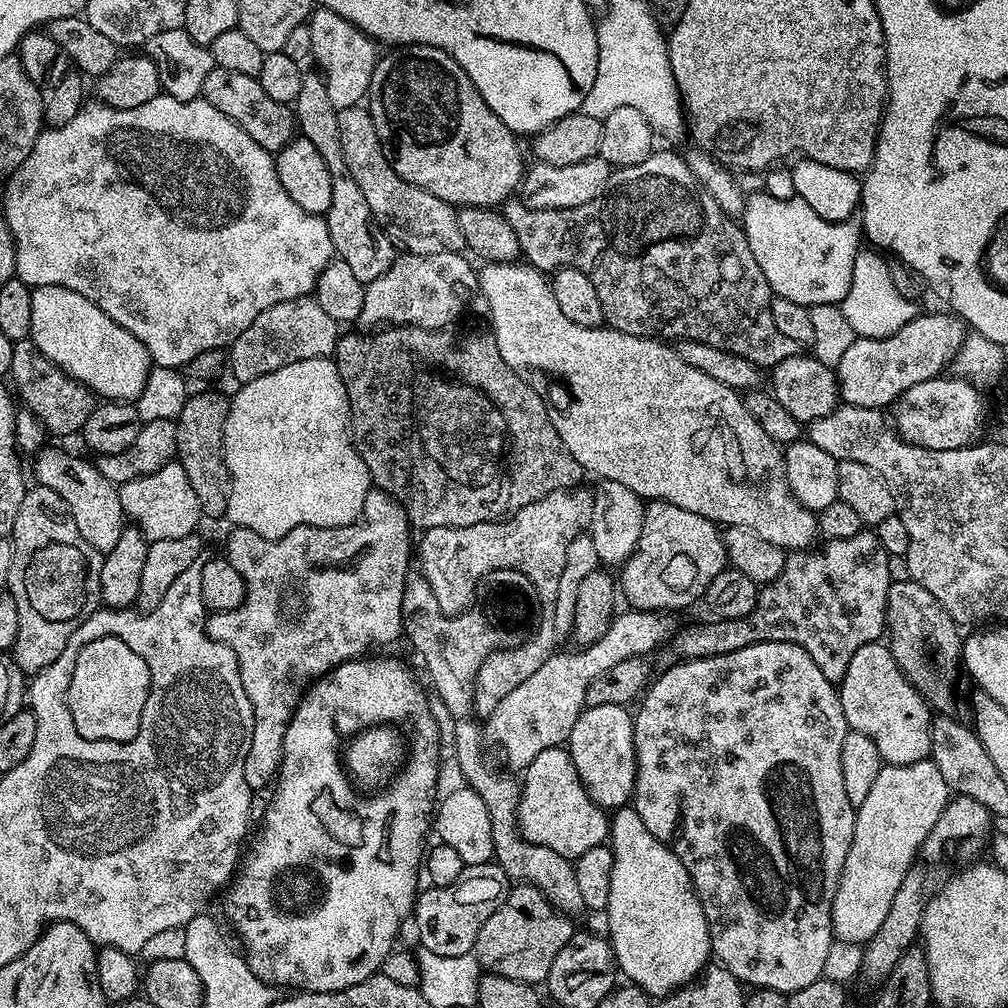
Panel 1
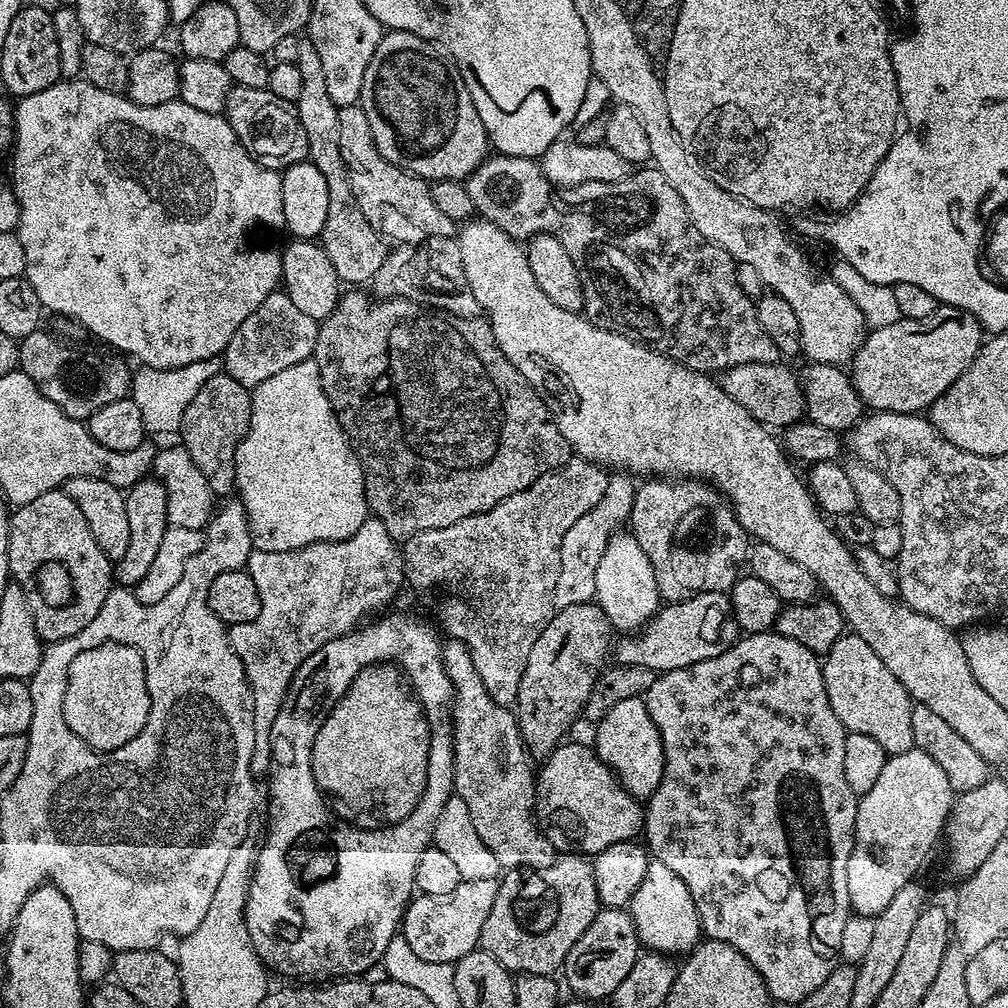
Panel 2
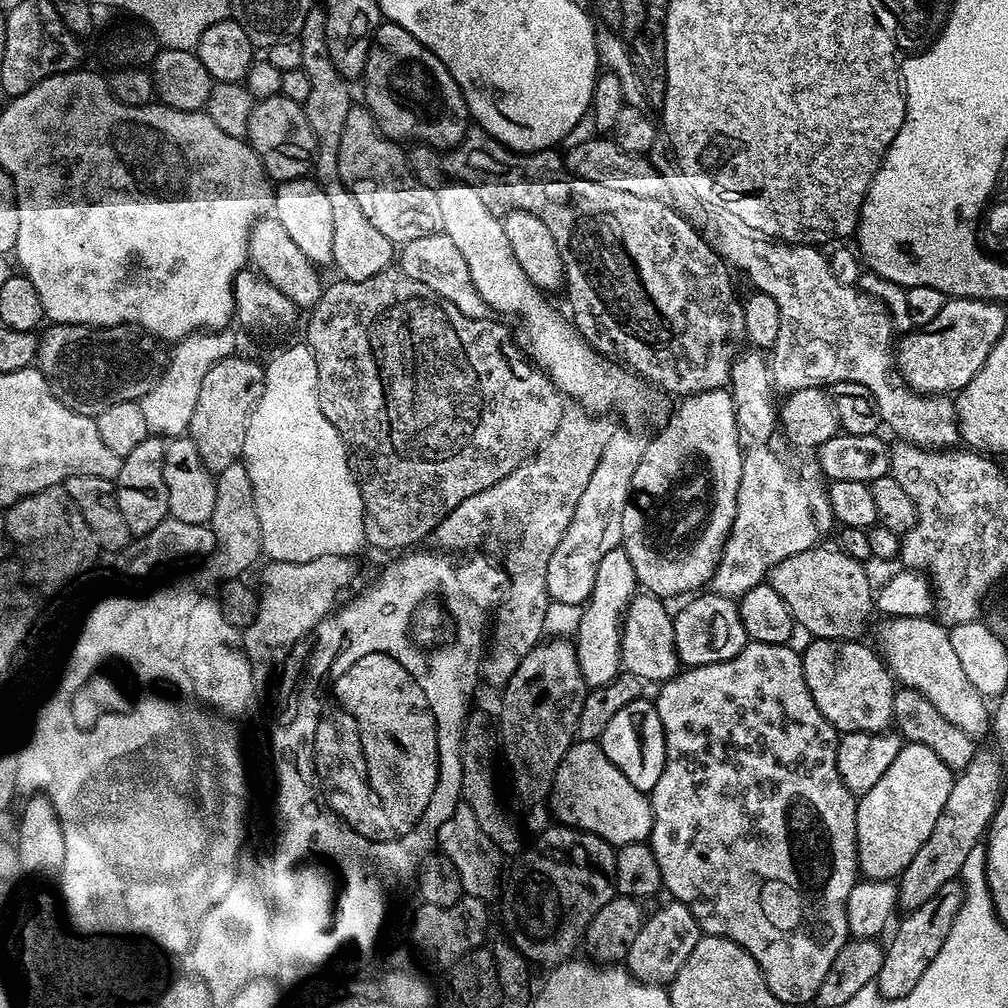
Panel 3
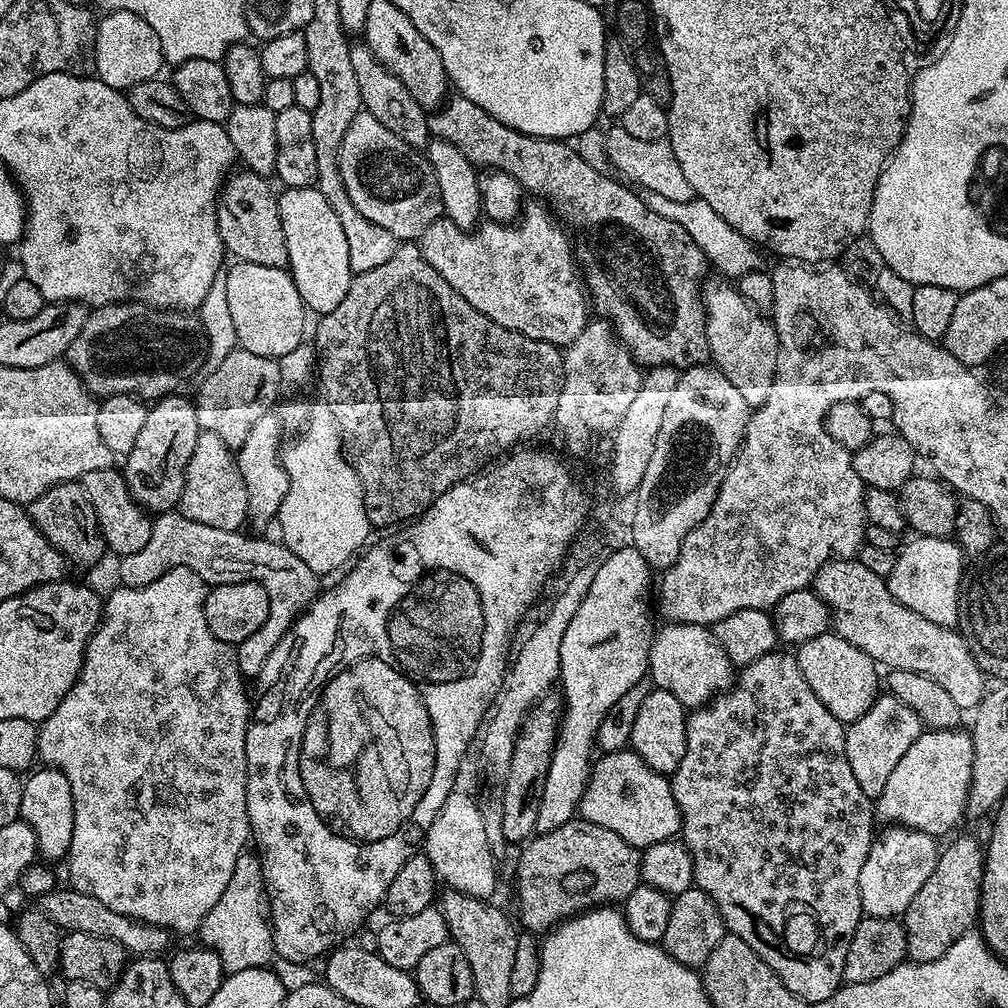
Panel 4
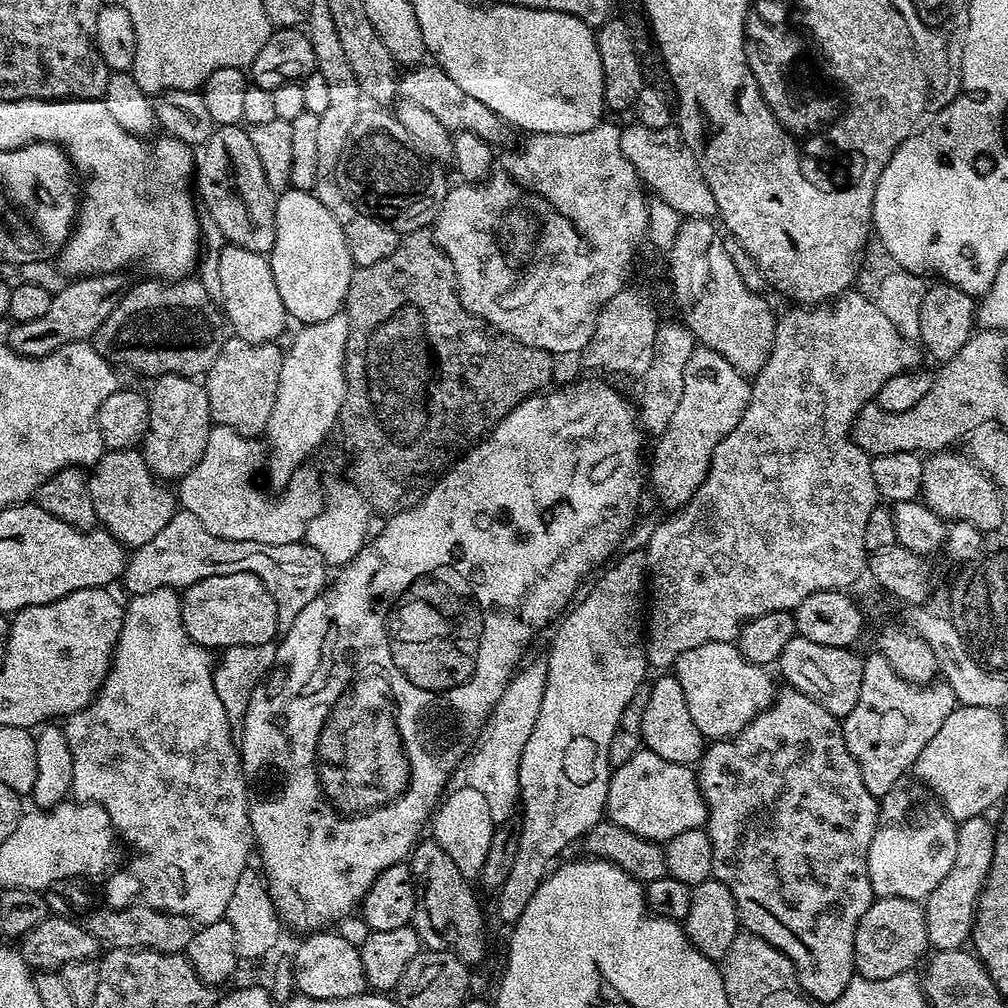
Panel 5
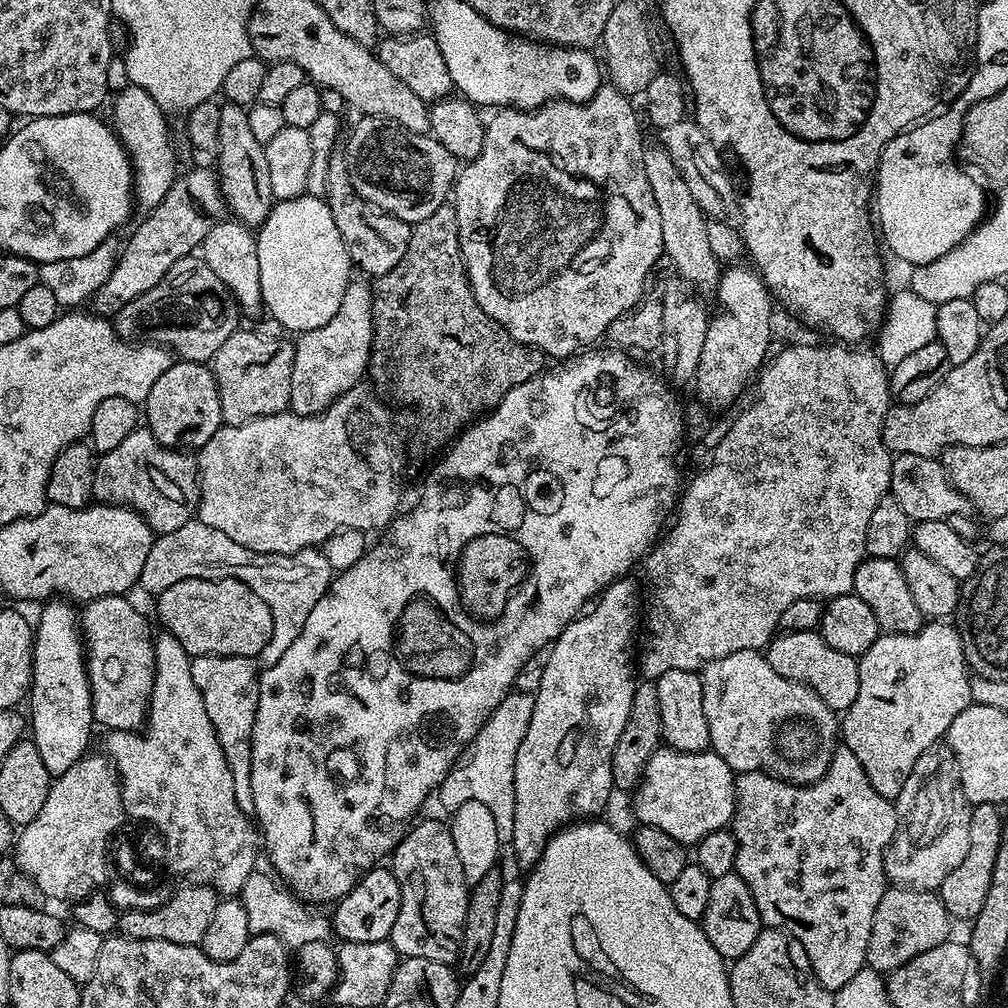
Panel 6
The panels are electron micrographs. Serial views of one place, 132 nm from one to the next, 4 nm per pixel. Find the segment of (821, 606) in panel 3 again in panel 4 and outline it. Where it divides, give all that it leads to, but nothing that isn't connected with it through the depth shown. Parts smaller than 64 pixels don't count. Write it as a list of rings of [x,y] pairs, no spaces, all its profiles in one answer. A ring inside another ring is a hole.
[[[859,558],[830,560],[818,570],[814,591],[826,602],[830,613],[830,628],[837,636],[846,638],[850,646],[862,650],[885,669],[910,670],[929,676],[961,710],[975,710],[986,693],[986,673],[972,656],[967,640],[956,628],[938,626],[922,614],[914,614],[890,594],[887,579],[862,566]]]

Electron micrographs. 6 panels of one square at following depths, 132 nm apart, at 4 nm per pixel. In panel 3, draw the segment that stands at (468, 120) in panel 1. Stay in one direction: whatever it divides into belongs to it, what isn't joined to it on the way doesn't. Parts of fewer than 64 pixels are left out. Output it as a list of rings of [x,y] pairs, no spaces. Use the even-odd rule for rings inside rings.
[[[384,22],[376,29],[362,83],[363,103],[389,140],[408,140],[407,142],[429,144],[437,150],[451,150],[470,131],[464,91],[458,82],[454,82],[446,65],[422,42],[402,30],[402,26]]]

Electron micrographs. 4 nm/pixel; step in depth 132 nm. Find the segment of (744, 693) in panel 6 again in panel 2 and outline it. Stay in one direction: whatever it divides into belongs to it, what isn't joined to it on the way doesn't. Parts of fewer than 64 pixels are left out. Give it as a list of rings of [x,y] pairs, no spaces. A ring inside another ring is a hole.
[[[631,531],[614,532],[609,538],[606,550],[602,552],[602,562],[598,562],[598,574],[594,576],[594,584],[595,603],[600,605],[617,633],[639,633],[662,607],[658,582],[654,578],[654,566],[650,566],[646,550],[642,550],[638,538]]]

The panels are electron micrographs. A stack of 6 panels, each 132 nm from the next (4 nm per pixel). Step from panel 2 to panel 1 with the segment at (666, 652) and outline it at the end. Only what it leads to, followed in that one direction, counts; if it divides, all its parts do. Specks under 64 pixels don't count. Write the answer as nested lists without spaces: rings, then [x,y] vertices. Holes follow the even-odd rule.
[[[627,611],[613,616],[606,634],[592,644],[577,647],[577,652],[553,652],[552,657],[542,662],[542,666],[538,666],[526,682],[522,682],[522,686],[510,690],[510,694],[498,702],[491,716],[487,717],[486,732],[491,739],[492,736],[496,739],[497,746],[504,751],[503,763],[509,769],[527,770],[542,750],[561,747],[567,741],[570,730],[574,730],[574,722],[578,722],[586,707],[586,690],[590,690],[590,682],[594,682],[598,674],[606,674],[610,666],[618,666],[618,662],[626,662],[626,658],[647,657],[647,652],[654,651],[659,644],[667,645],[678,631],[675,615]]]

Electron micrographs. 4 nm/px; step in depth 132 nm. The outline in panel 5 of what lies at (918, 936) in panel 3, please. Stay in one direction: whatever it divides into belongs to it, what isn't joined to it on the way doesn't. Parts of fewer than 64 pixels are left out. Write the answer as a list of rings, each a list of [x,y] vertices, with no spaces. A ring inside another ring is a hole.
[[[983,815],[959,821],[954,866],[950,866],[950,874],[946,874],[946,878],[942,878],[942,882],[938,882],[936,889],[923,901],[928,942],[936,952],[954,952],[969,943],[972,920],[976,917],[976,902],[984,889],[984,879],[988,877],[990,862],[994,858],[996,829],[993,821],[988,819],[987,815]]]

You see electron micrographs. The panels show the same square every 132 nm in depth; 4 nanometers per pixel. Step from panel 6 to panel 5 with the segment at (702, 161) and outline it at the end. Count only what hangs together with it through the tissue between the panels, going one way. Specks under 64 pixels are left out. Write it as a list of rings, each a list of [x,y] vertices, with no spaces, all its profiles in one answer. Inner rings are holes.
[[[632,122],[628,129],[625,127],[621,131],[620,141],[622,154],[626,154],[641,181],[651,191],[653,188],[656,191],[653,193],[665,200],[681,218],[707,220],[717,215],[714,194],[710,194],[710,186],[700,169],[697,153],[684,143],[683,136],[675,127],[654,130]]]

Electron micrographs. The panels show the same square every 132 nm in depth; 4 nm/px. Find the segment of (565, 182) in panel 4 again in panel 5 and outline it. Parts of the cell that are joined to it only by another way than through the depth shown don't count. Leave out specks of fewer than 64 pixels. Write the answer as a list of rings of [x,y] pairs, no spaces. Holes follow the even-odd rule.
[[[424,62],[419,66],[409,67],[405,72],[408,73],[399,77],[399,95],[403,99],[418,102],[418,106],[434,114],[434,118],[438,118],[438,122],[442,122],[442,126],[446,126],[448,132],[473,132],[491,146],[507,142],[510,128],[504,123],[503,118],[494,114],[490,106],[482,106],[478,98],[470,98],[470,94],[466,94],[466,90],[462,90],[462,86],[458,86],[458,82],[454,82],[454,78],[450,78],[450,74],[446,74],[446,70],[442,70],[439,64]]]

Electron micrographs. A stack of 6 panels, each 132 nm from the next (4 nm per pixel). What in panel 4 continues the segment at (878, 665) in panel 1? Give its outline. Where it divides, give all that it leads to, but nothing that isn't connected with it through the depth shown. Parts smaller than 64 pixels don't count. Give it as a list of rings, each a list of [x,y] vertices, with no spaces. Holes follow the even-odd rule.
[[[829,630],[818,638],[810,638],[810,642],[799,645],[794,652],[798,666],[802,670],[802,678],[818,694],[822,706],[834,714],[840,723],[847,726],[853,724],[870,706],[875,702],[876,697],[882,692],[882,676],[879,676],[878,665],[871,660],[862,650],[850,646],[846,638],[837,636]]]

